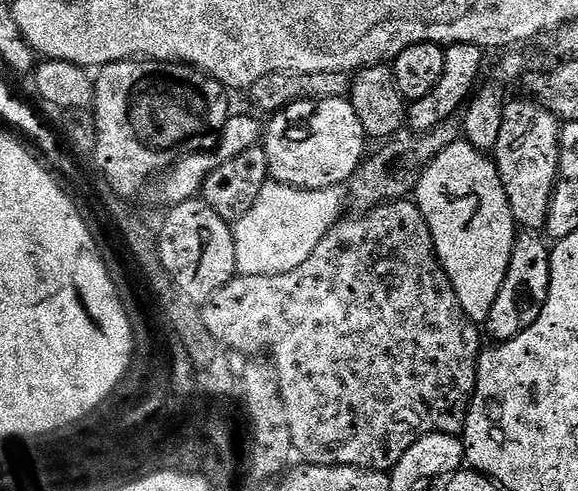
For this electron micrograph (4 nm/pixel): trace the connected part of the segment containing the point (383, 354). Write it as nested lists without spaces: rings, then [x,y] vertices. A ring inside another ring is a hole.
[[[392,200],[392,201],[389,201],[389,202],[383,202],[383,203],[382,203],[382,204],[381,204],[381,205],[380,205],[380,206],[372,206],[372,207],[371,207],[371,209],[370,209],[370,210],[365,210],[365,211],[362,211],[362,212],[359,212],[359,213],[356,213],[356,215],[357,215],[357,216],[356,216],[356,218],[348,218],[348,216],[347,216],[347,217],[344,217],[344,218],[343,218],[343,219],[342,219],[342,220],[340,220],[340,221],[338,221],[338,222],[337,222],[337,223],[336,223],[336,224],[335,224],[335,226],[334,226],[334,227],[332,227],[332,229],[331,229],[331,230],[329,230],[329,231],[328,231],[328,233],[327,233],[327,235],[326,235],[326,236],[325,236],[325,237],[324,237],[324,238],[323,238],[323,239],[322,239],[322,240],[321,240],[321,242],[320,242],[320,243],[319,243],[319,244],[317,244],[317,248],[315,248],[315,249],[313,249],[313,254],[312,254],[312,255],[311,255],[311,256],[309,256],[309,260],[306,260],[306,261],[305,261],[305,262],[304,262],[304,263],[303,263],[303,264],[301,264],[301,266],[300,266],[300,267],[297,267],[297,268],[295,268],[295,269],[293,269],[293,270],[292,270],[292,271],[289,271],[289,272],[281,272],[281,273],[280,273],[280,274],[279,274],[279,275],[243,275],[243,274],[240,274],[240,275],[238,275],[238,276],[236,276],[236,277],[234,277],[234,278],[232,278],[232,280],[231,280],[231,282],[230,282],[230,283],[229,283],[229,284],[225,284],[225,285],[224,285],[224,286],[222,286],[222,288],[220,288],[220,290],[219,290],[219,291],[218,291],[218,292],[216,292],[216,293],[217,293],[217,295],[218,295],[218,297],[217,297],[217,298],[213,298],[213,299],[215,299],[215,302],[212,302],[212,304],[211,304],[211,306],[209,306],[209,305],[207,305],[207,304],[206,304],[206,303],[202,303],[202,305],[203,305],[203,307],[204,307],[204,308],[205,308],[205,311],[207,311],[207,315],[206,315],[206,316],[205,316],[205,325],[206,325],[206,327],[208,327],[208,328],[209,328],[209,330],[213,330],[213,331],[214,331],[214,332],[215,332],[215,334],[216,334],[216,335],[218,335],[218,336],[219,336],[219,338],[222,338],[222,339],[226,339],[226,341],[227,341],[227,342],[228,342],[228,343],[232,343],[232,344],[234,344],[234,346],[237,346],[237,347],[246,347],[246,350],[255,350],[255,349],[256,349],[256,347],[272,347],[272,348],[273,348],[273,349],[274,349],[274,353],[273,353],[273,355],[274,355],[274,356],[276,356],[276,358],[277,358],[277,359],[278,359],[278,371],[277,371],[277,373],[276,373],[276,376],[277,376],[277,377],[278,377],[278,378],[279,378],[279,387],[280,387],[280,388],[281,388],[281,396],[282,396],[282,397],[283,397],[283,399],[284,399],[284,400],[285,400],[285,412],[289,412],[289,428],[290,428],[290,429],[291,429],[291,431],[292,431],[292,432],[293,432],[293,444],[294,444],[294,445],[295,445],[295,448],[296,448],[296,451],[298,451],[298,453],[299,453],[299,454],[300,454],[300,455],[301,455],[301,454],[302,454],[302,453],[303,453],[303,454],[304,454],[304,456],[305,456],[305,457],[307,457],[307,458],[304,458],[304,459],[306,459],[306,461],[307,461],[307,462],[308,462],[308,463],[311,463],[311,464],[314,464],[314,465],[316,465],[316,466],[360,466],[360,467],[361,467],[361,468],[365,468],[365,469],[366,469],[366,470],[381,470],[381,471],[384,471],[384,472],[390,472],[390,470],[392,470],[392,469],[393,469],[393,468],[394,468],[394,467],[395,467],[395,466],[396,466],[396,465],[397,465],[397,463],[398,463],[398,462],[399,462],[399,461],[400,461],[400,460],[401,460],[401,456],[402,456],[402,455],[403,455],[403,454],[404,454],[404,453],[405,453],[405,451],[407,451],[407,450],[408,450],[408,448],[410,448],[410,446],[411,446],[411,445],[412,445],[412,444],[414,444],[414,442],[416,442],[416,440],[417,440],[417,439],[418,439],[418,438],[420,438],[420,437],[421,437],[421,436],[425,436],[425,435],[426,435],[426,434],[453,434],[453,435],[456,435],[456,436],[459,436],[459,435],[462,435],[462,433],[463,433],[463,426],[464,426],[464,425],[465,425],[465,423],[467,423],[467,407],[468,407],[468,406],[470,406],[470,405],[471,405],[471,399],[472,399],[472,397],[473,397],[473,395],[474,395],[474,392],[475,392],[475,372],[476,372],[476,369],[477,369],[477,367],[478,367],[478,364],[479,364],[479,356],[480,356],[480,353],[481,353],[481,345],[480,345],[480,346],[479,346],[479,332],[480,332],[480,336],[481,336],[481,330],[480,330],[480,327],[479,327],[479,326],[478,326],[478,325],[476,325],[476,323],[474,323],[474,322],[471,322],[471,321],[470,321],[470,320],[469,320],[469,316],[465,316],[465,312],[464,312],[464,311],[463,311],[463,309],[462,309],[462,308],[461,308],[461,304],[460,304],[460,303],[459,303],[459,301],[458,301],[458,300],[457,300],[457,296],[456,296],[456,295],[455,295],[455,293],[454,293],[454,292],[453,292],[453,284],[452,284],[452,283],[451,283],[451,281],[450,281],[450,280],[449,280],[449,276],[448,276],[448,275],[447,275],[447,273],[445,273],[445,271],[443,271],[443,265],[441,265],[441,263],[440,263],[440,262],[439,262],[439,257],[438,257],[438,256],[437,256],[437,252],[436,252],[436,251],[435,251],[435,241],[434,241],[434,240],[433,240],[433,236],[432,236],[432,235],[431,235],[431,233],[430,233],[430,232],[429,232],[429,224],[428,224],[428,223],[427,223],[427,221],[426,221],[426,220],[425,220],[425,216],[424,216],[424,215],[423,215],[423,213],[421,213],[421,212],[420,212],[420,210],[419,210],[419,208],[418,208],[418,206],[416,206],[416,205],[415,205],[415,203],[414,203],[414,201],[411,201],[411,200]]]

